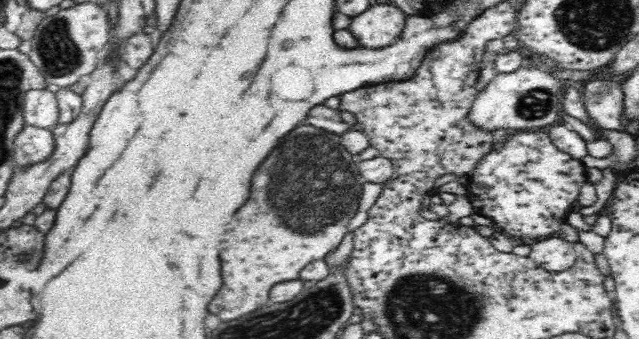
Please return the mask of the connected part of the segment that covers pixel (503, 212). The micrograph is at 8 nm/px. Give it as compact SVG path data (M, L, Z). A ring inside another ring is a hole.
M509 132L507 142L493 144L490 154L467 178L467 197L475 212L497 222L507 236L549 237L560 230L569 206L586 183L584 170L580 160L553 146L548 133Z

